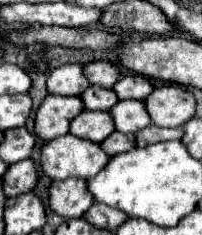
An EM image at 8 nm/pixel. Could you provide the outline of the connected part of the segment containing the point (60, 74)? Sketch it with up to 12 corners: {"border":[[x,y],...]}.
{"border":[[82,65],[48,75],[50,95],[80,95],[88,87]]}

